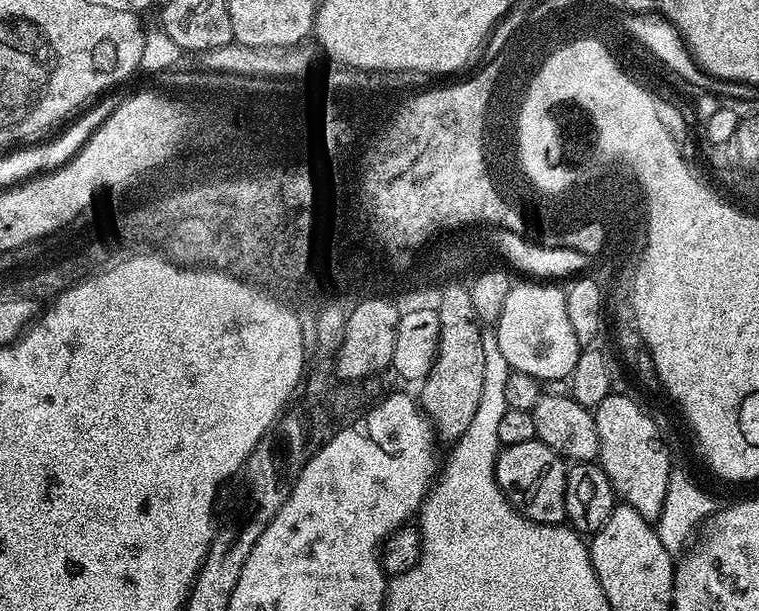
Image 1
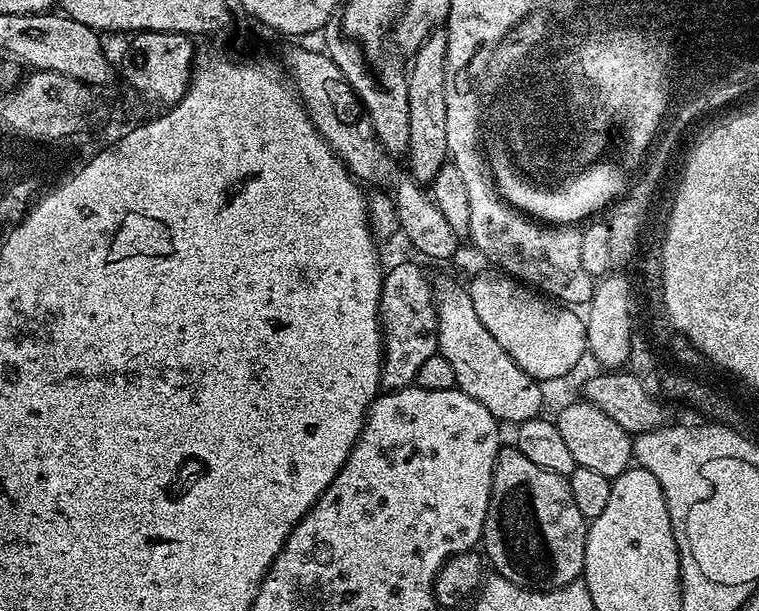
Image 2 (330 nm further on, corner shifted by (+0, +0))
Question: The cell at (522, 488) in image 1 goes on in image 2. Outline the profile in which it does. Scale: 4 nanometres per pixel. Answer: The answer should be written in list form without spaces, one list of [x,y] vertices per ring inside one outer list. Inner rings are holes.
[[[516,446],[501,447],[496,459],[482,537],[483,555],[491,567],[492,564],[496,567],[493,568],[495,575],[523,588],[533,588],[536,592],[549,592],[575,584],[584,574],[587,537],[588,524],[582,510],[578,510],[578,505],[574,503],[574,494],[570,494],[567,479],[532,462]]]

